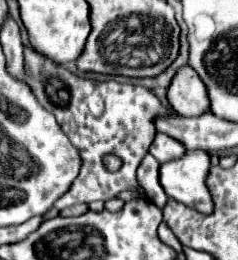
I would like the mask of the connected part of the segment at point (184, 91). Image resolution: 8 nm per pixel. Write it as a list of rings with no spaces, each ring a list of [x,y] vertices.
[[[190,65],[180,67],[172,77],[172,83],[168,87],[168,103],[182,117],[194,117],[208,111],[210,101],[206,87]]]

